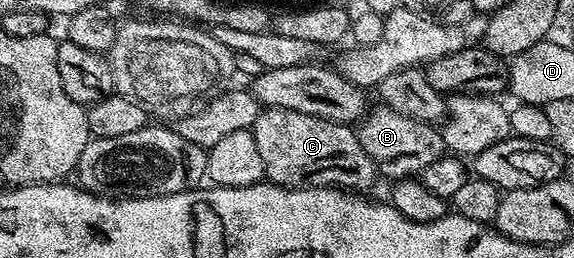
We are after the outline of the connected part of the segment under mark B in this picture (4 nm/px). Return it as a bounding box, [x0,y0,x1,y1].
[357,105,445,179]

